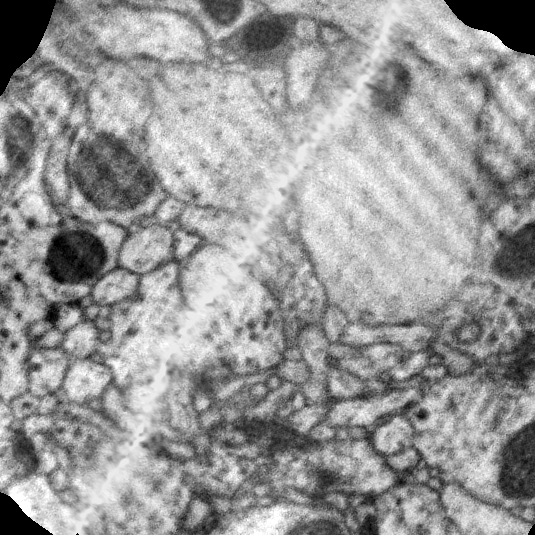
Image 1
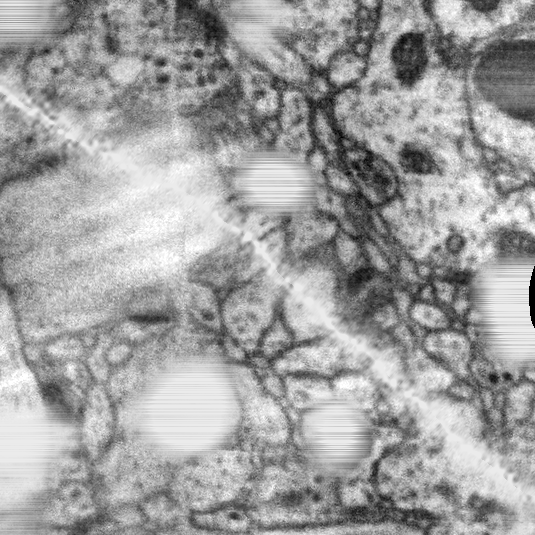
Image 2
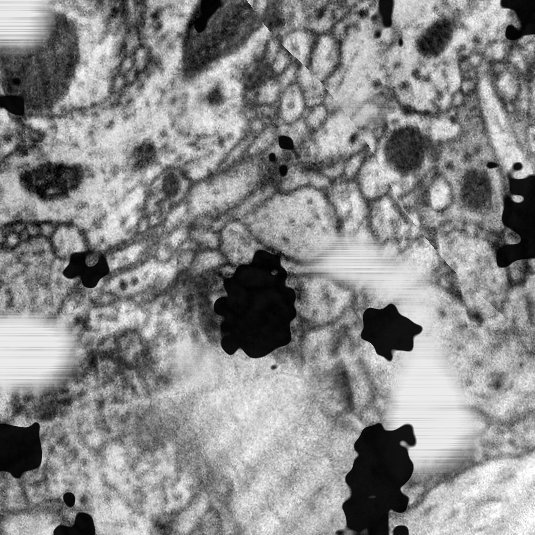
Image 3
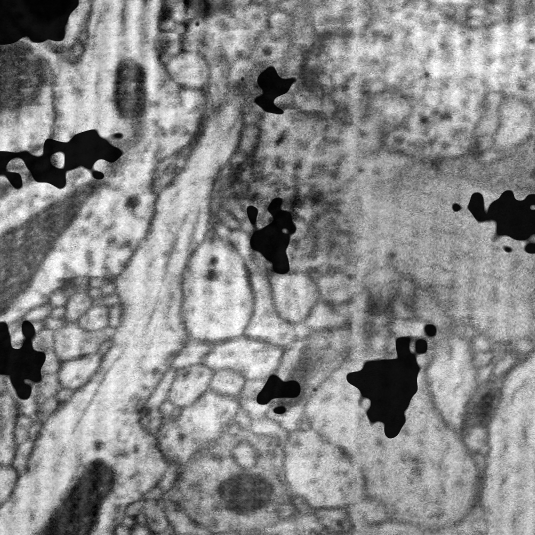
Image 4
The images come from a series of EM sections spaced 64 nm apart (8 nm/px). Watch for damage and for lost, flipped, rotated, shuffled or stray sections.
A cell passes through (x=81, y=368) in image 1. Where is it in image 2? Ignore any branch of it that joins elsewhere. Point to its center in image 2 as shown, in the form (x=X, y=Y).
(x=455, y=348)

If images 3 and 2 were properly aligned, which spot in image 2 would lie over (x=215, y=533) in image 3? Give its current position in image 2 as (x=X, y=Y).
(x=41, y=155)

